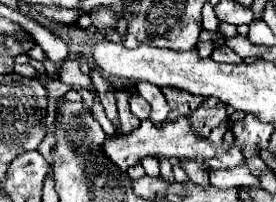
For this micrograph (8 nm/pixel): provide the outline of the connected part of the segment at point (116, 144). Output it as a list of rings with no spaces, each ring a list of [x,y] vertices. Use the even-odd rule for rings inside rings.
[[[182,117],[174,123],[160,123],[154,125],[150,119],[144,119],[140,121],[140,125],[128,133],[128,135],[122,135],[122,137],[116,137],[116,139],[108,139],[104,143],[104,153],[122,169],[122,171],[128,171],[128,167],[136,165],[142,161],[142,157],[146,155],[154,155],[154,157],[176,157],[176,159],[190,159],[190,161],[198,161],[198,159],[212,159],[212,157],[218,157],[218,159],[224,159],[230,167],[240,163],[240,153],[230,149],[228,145],[222,145],[222,147],[216,147],[212,143],[208,143],[206,139],[200,139],[198,135],[192,135],[192,129],[188,127],[188,119]]]

